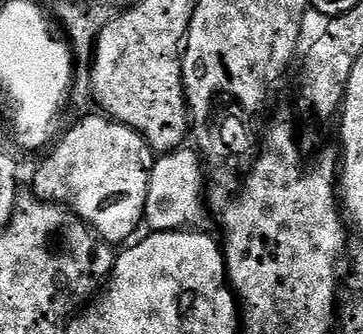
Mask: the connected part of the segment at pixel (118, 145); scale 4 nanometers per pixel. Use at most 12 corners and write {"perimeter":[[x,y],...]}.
{"perimeter":[[101,113],[57,139],[33,193],[104,241],[143,225],[156,155]]}

